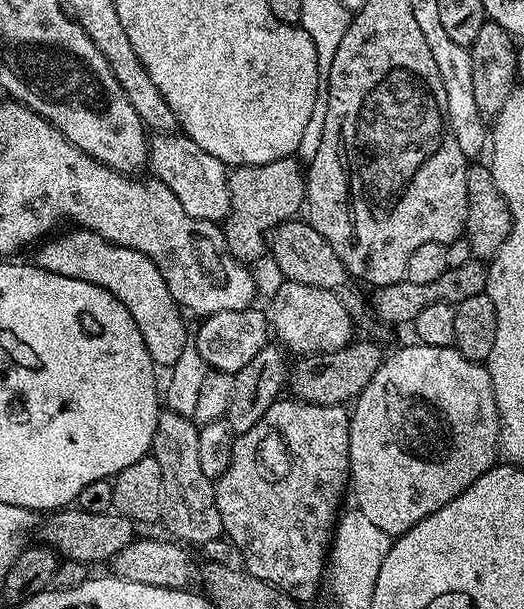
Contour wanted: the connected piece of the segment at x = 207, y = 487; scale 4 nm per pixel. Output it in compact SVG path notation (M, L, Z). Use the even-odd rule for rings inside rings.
M160 411L157 430L153 434L150 455L157 458L161 465L161 486L163 487L163 514L161 524L168 528L170 535L176 541L184 545L202 546L213 542L213 538L224 535L221 514L217 514L217 498L215 497L215 485L201 470L201 461L197 451L197 438L199 428L194 419L182 416L176 412Z

